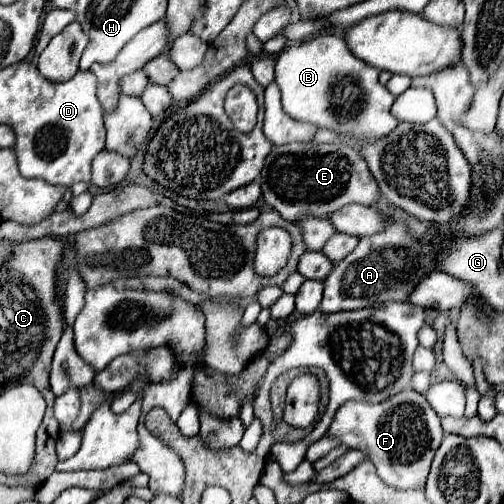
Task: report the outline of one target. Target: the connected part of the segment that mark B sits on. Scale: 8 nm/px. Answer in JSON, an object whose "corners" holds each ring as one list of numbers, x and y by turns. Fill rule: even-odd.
{"corners":[[327,32,301,46,285,48,275,60,275,82,281,88,283,108,293,120,353,134,353,138,387,136,397,126,391,114,395,96,379,82,377,68,353,56,343,36]]}

